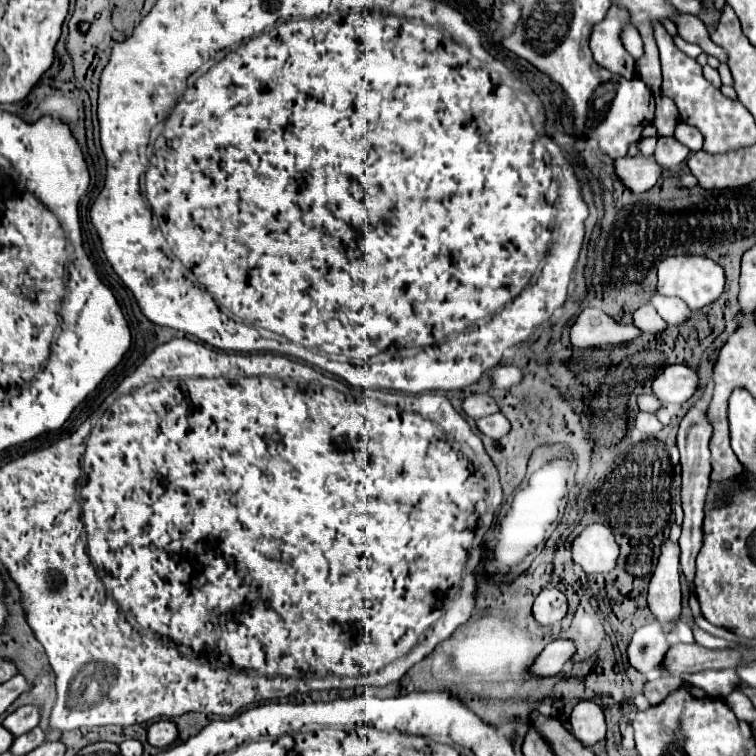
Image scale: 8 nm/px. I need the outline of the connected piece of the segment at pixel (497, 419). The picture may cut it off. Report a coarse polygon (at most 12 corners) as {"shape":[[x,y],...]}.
{"shape":[[500,413],[476,419],[480,433],[502,437],[510,431],[510,423]]}

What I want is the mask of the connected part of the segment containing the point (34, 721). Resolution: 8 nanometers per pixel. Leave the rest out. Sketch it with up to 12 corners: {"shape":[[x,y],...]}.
{"shape":[[22,705],[2,721],[14,737],[40,721],[38,707]]}

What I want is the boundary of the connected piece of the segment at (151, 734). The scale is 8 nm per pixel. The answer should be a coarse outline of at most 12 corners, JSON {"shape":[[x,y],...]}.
{"shape":[[174,721],[148,727],[152,747],[168,747],[178,737]]}

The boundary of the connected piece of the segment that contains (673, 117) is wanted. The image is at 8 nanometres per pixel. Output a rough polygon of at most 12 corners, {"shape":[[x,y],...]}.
{"shape":[[656,93],[658,137],[670,137],[678,123],[676,105]]}

